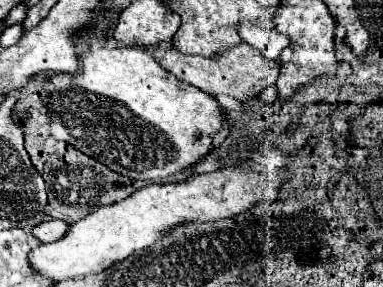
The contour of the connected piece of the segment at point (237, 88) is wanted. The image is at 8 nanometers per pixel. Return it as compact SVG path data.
M239 43L235 47L231 47L229 51L225 51L223 55L219 55L217 59L207 59L207 57L193 57L193 55L183 55L177 53L173 45L169 45L169 49L165 47L155 47L149 51L157 57L157 61L171 71L173 75L181 77L181 81L211 93L211 95L229 95L237 101L247 101L251 97L255 97L257 93L261 93L265 87L275 85L277 77L279 77L279 69L281 69L281 59L267 59L263 57L255 47L247 45L247 43Z

